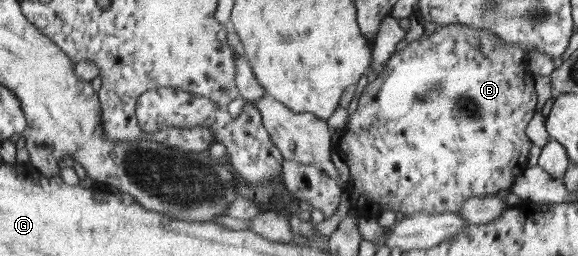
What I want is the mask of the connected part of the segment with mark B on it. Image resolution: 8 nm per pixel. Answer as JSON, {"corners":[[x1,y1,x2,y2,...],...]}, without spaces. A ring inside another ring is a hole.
{"corners":[[471,25,438,26,434,33,421,36,419,39,404,44,396,49,385,68,376,74,372,83,368,83,357,103,357,109,351,116,347,130,341,134,337,143,338,153,349,166,349,177,346,189,350,194,352,207,359,216,377,218,383,211,394,211,399,216,411,216,425,212,437,214,441,212,458,213,469,197,485,197,499,195,499,191,510,189,515,182,513,177,521,175,527,167,527,155,531,149,531,140,526,134,528,123,533,117,533,109,537,103,537,95,533,89,533,76,529,71,528,56,519,44,509,44,501,40,497,34,486,29,477,29]]}

